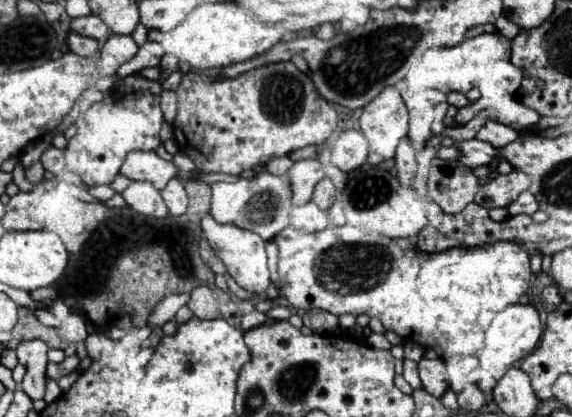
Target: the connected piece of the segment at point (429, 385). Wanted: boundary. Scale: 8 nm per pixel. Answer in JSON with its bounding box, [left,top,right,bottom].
[419,358,449,398]

